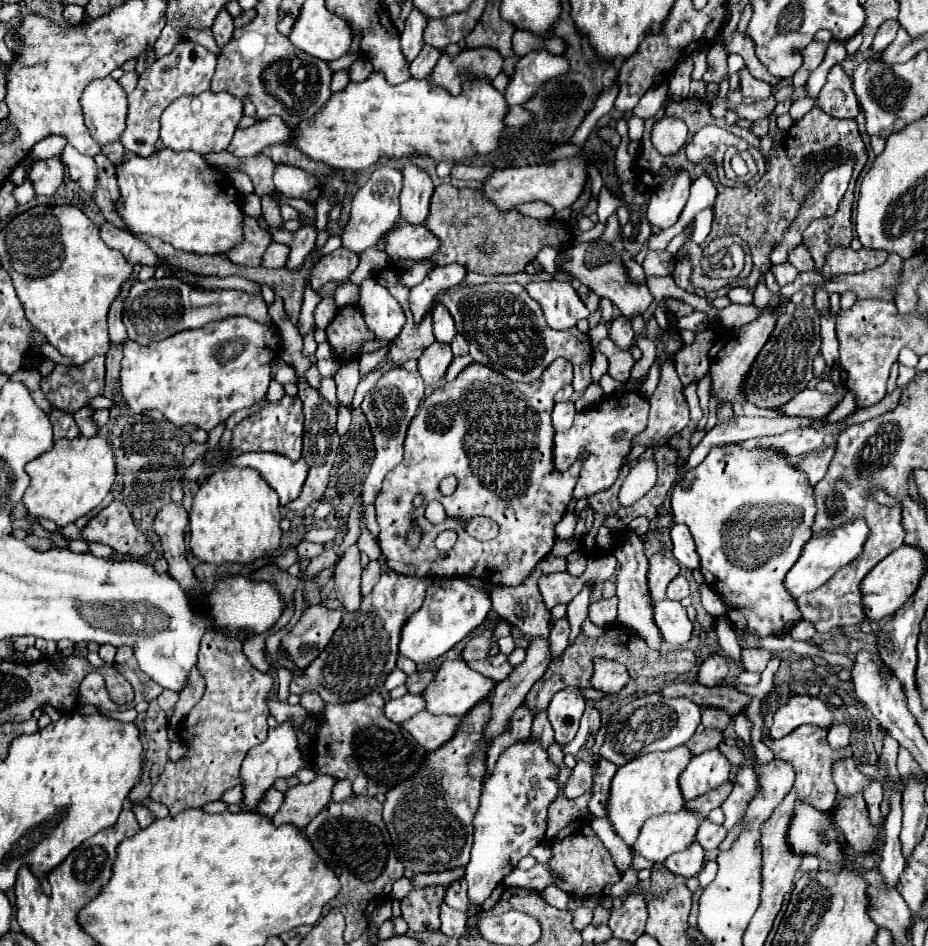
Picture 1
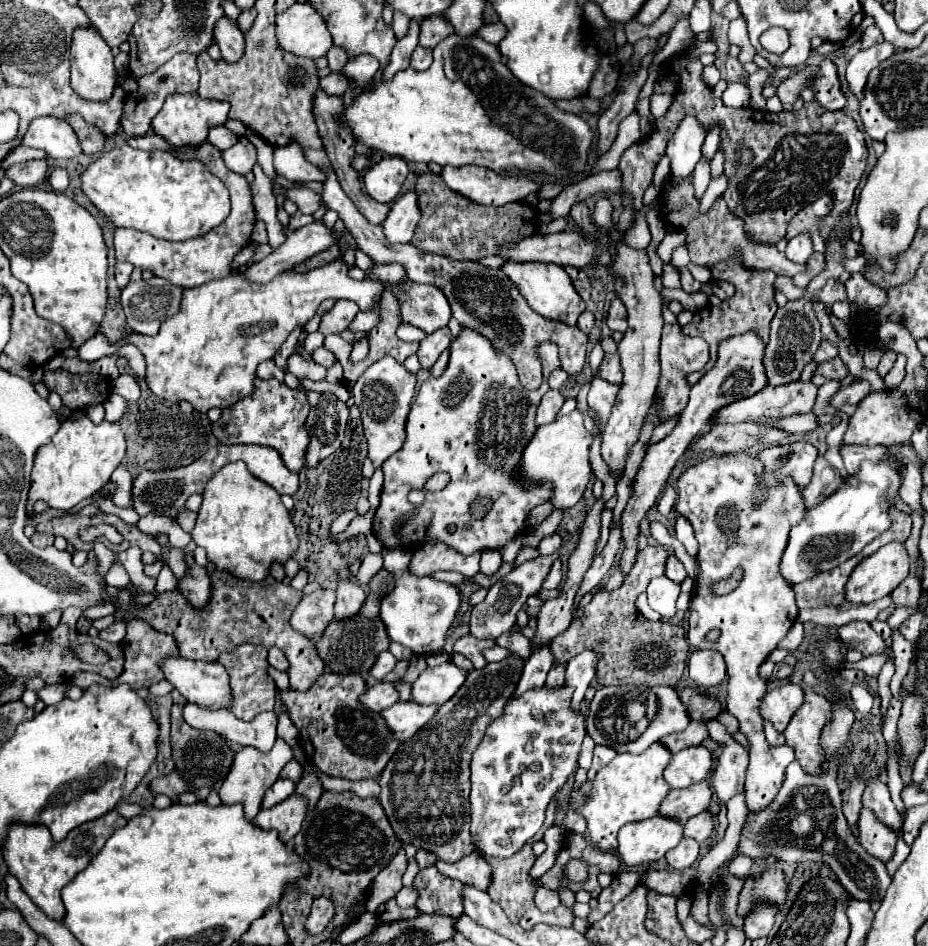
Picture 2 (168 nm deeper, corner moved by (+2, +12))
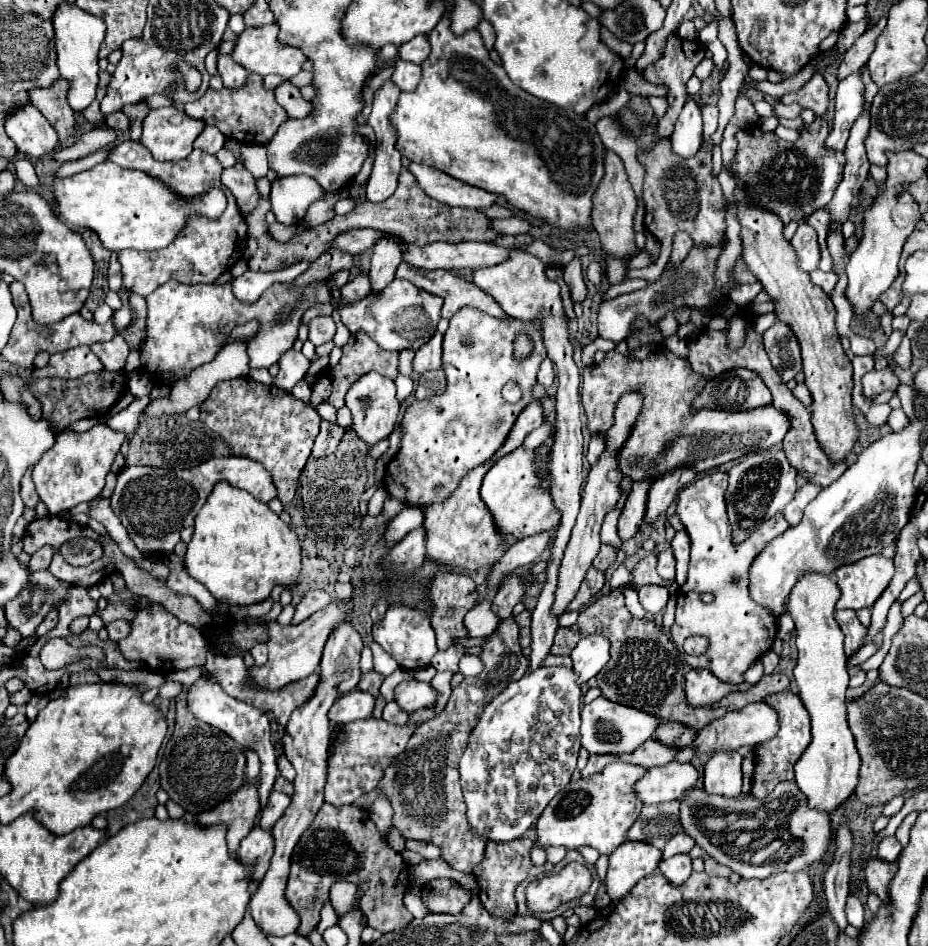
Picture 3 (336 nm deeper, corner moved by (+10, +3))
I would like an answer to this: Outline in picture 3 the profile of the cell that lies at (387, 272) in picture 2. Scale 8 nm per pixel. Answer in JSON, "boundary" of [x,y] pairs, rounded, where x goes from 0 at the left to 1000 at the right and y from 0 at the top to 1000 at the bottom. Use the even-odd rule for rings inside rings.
{"boundary":[[[385,291],[380,297],[376,297],[372,303],[367,303],[367,318],[370,320],[385,320],[387,316],[393,316],[398,312],[398,295],[395,291]]]}

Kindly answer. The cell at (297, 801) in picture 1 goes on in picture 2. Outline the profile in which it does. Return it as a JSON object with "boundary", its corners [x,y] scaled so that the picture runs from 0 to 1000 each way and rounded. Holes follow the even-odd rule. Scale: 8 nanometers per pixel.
{"boundary":[[[314,839],[307,848],[301,848],[290,856],[281,856],[273,869],[286,877],[298,877],[301,886],[311,890],[324,877],[331,856],[333,852],[329,852],[329,844],[324,844],[324,839]]]}

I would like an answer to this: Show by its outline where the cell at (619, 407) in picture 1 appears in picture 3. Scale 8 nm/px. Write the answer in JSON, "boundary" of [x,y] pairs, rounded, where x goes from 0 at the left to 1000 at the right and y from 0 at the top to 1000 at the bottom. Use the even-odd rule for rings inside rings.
{"boundary":[[[559,473],[557,477],[538,485],[523,502],[516,521],[518,530],[533,549],[536,561],[542,568],[551,566],[555,572],[561,572],[585,561],[596,561],[602,553],[602,540],[596,536],[592,523],[592,502],[579,502],[577,477]]]}

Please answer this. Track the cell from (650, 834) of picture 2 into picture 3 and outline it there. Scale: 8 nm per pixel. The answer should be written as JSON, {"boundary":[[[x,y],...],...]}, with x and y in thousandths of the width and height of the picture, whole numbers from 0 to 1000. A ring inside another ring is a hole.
{"boundary":[[[673,889],[656,904],[656,919],[652,925],[652,940],[661,955],[669,952],[689,929],[706,923],[712,910],[712,900],[695,891]]]}

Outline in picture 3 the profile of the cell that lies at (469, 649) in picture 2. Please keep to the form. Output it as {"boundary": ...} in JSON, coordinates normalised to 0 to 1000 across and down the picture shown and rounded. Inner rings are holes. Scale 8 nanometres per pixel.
{"boundary":[[[486,682],[480,688],[471,688],[471,692],[464,697],[462,703],[469,705],[471,709],[486,709],[486,711],[490,711],[492,709],[492,701],[499,695],[499,690],[501,690],[501,686],[497,682]]]}

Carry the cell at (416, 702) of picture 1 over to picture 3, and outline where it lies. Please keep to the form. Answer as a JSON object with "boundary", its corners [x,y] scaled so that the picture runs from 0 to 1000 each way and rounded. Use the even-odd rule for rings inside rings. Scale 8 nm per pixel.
{"boundary":[[[380,728],[380,730],[367,735],[359,743],[359,747],[355,752],[355,762],[359,766],[372,766],[372,764],[378,764],[385,760],[398,760],[402,754],[402,745],[404,745],[402,735]]]}

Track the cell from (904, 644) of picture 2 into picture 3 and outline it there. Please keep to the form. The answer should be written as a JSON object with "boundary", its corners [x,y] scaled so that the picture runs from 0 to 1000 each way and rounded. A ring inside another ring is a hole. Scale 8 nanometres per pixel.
{"boundary":[[[964,635],[959,642],[952,668],[968,668],[972,663],[973,652],[971,649],[971,637]]]}

